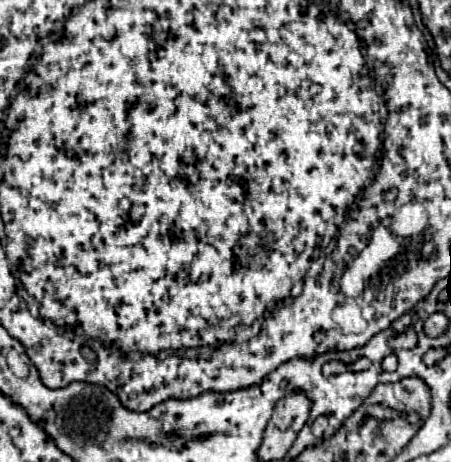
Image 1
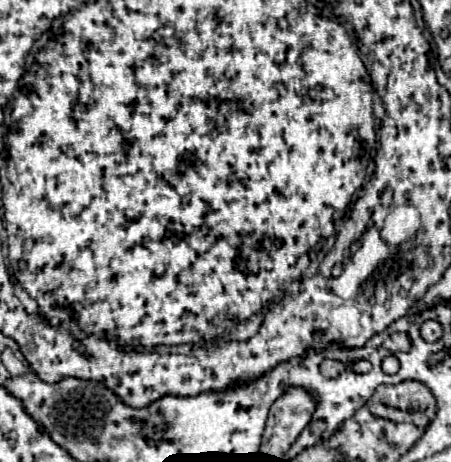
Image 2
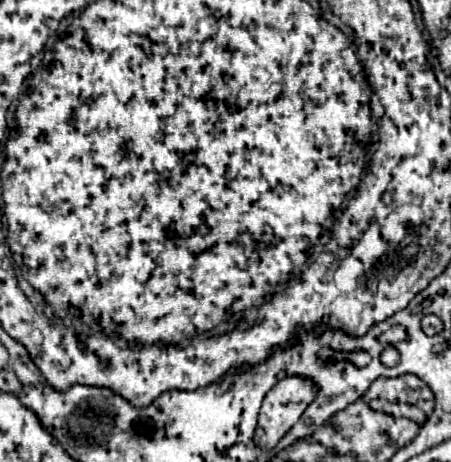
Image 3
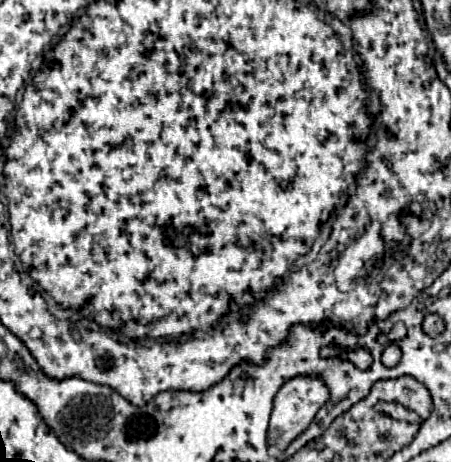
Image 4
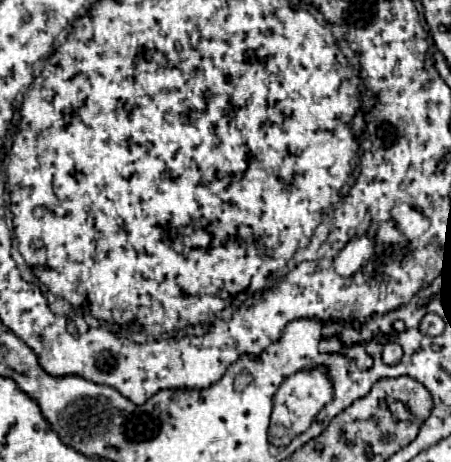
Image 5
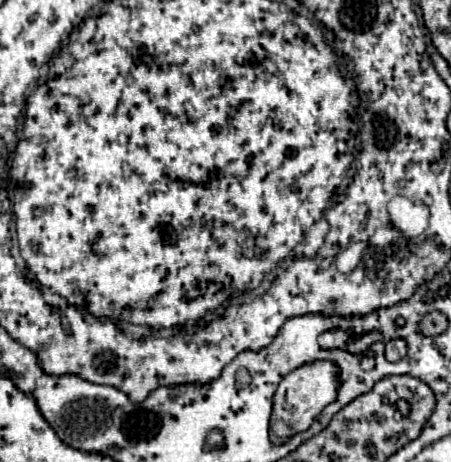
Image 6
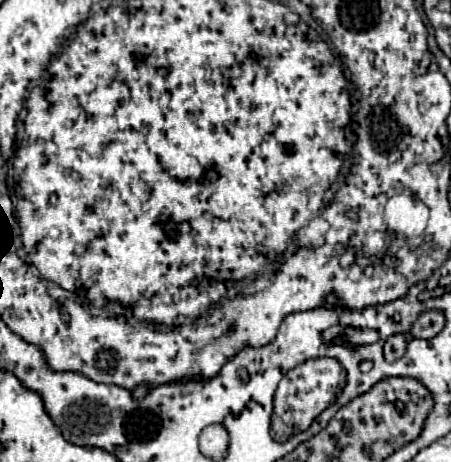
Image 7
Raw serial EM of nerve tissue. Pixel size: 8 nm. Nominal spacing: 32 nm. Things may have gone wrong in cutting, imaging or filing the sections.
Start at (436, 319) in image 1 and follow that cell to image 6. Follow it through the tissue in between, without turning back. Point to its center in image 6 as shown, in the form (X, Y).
(434, 324)

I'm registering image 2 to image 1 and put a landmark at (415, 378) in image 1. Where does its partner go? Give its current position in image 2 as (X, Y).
(417, 381)

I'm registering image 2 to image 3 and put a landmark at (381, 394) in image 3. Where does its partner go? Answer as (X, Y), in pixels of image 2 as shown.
(384, 399)

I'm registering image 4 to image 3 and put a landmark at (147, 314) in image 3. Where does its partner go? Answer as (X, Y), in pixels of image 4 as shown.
(146, 315)

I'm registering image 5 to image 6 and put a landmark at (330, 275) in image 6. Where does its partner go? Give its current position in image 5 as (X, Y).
(330, 274)

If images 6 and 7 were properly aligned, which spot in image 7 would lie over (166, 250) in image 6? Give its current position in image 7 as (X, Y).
(167, 248)

